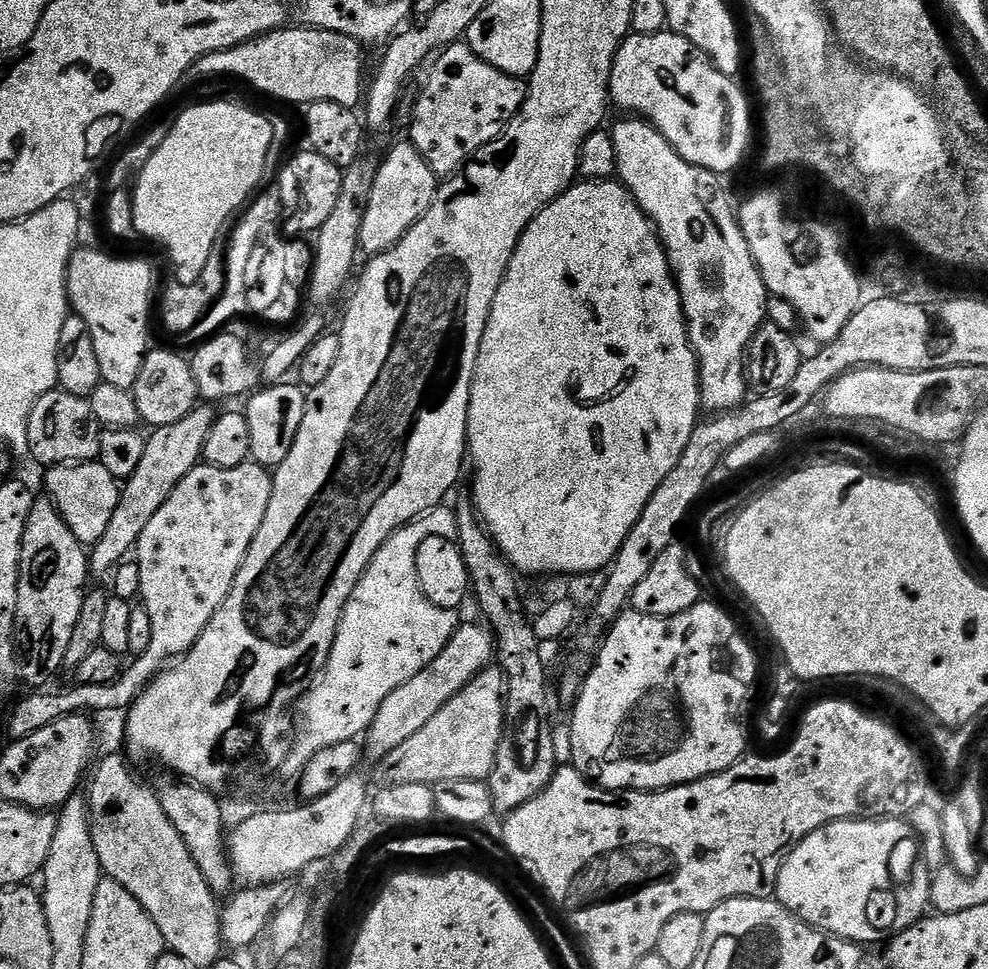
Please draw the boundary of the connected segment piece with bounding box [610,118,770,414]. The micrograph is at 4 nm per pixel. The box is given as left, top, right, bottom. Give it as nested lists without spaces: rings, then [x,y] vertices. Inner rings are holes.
[[[624,118],[628,120],[624,120],[621,124],[616,124],[614,126],[611,125],[610,131],[612,133],[612,141],[614,142],[614,154],[618,154],[618,162],[616,163],[616,176],[618,177],[619,183],[623,184],[625,188],[631,192],[632,197],[638,202],[638,206],[644,211],[646,215],[648,215],[648,219],[652,221],[656,234],[659,236],[661,242],[664,243],[664,251],[668,253],[668,264],[672,267],[672,277],[676,279],[676,285],[678,286],[678,290],[680,291],[680,297],[682,298],[682,306],[684,307],[684,318],[688,321],[688,337],[690,338],[690,342],[692,343],[692,349],[696,351],[696,362],[700,366],[700,402],[701,405],[705,409],[709,408],[709,413],[719,414],[729,408],[738,408],[741,404],[744,403],[746,397],[750,392],[750,385],[746,379],[746,357],[748,355],[748,345],[752,342],[752,337],[755,336],[756,332],[760,328],[761,324],[765,323],[766,313],[768,311],[768,301],[770,299],[770,293],[768,291],[767,286],[764,284],[764,279],[762,278],[762,274],[758,270],[758,266],[754,262],[754,258],[750,254],[750,246],[746,242],[746,238],[744,237],[744,232],[740,229],[740,222],[737,216],[737,213],[734,211],[734,204],[732,208],[732,200],[728,197],[728,192],[726,189],[720,185],[721,177],[717,175],[715,172],[711,172],[710,170],[706,170],[705,168],[699,168],[698,166],[694,166],[690,162],[686,162],[686,158],[682,158],[677,152],[674,150],[674,146],[671,144],[667,138],[664,137],[662,133],[660,133],[656,128],[652,127],[651,124],[648,123],[647,120],[643,118]]]

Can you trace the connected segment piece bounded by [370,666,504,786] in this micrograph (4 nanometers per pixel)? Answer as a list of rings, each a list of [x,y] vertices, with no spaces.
[[[489,666],[479,672],[418,734],[410,734],[402,746],[375,761],[371,779],[377,785],[427,784],[434,786],[450,778],[487,781],[498,754],[498,742],[504,729],[504,674]]]

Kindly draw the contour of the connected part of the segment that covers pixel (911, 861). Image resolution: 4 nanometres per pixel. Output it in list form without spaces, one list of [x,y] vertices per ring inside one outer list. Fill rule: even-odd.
[[[860,818],[855,823],[852,820],[835,820],[834,823],[820,829],[818,840],[821,840],[828,848],[801,846],[791,849],[776,879],[775,899],[779,900],[781,906],[786,910],[793,912],[798,919],[804,920],[812,928],[819,928],[820,931],[827,932],[829,936],[839,936],[842,940],[861,946],[874,943],[879,936],[887,937],[889,934],[904,932],[910,926],[914,926],[918,921],[924,919],[932,903],[932,876],[921,857],[920,841],[908,822],[900,818]]]

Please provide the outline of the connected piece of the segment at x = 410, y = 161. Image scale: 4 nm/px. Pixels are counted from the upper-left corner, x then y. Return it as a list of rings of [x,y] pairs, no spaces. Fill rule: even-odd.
[[[410,143],[396,144],[384,158],[379,161],[373,188],[370,190],[368,204],[365,205],[362,226],[360,227],[360,247],[369,257],[374,257],[385,248],[393,248],[430,210],[436,197],[438,178],[434,170],[418,154],[418,150]]]

